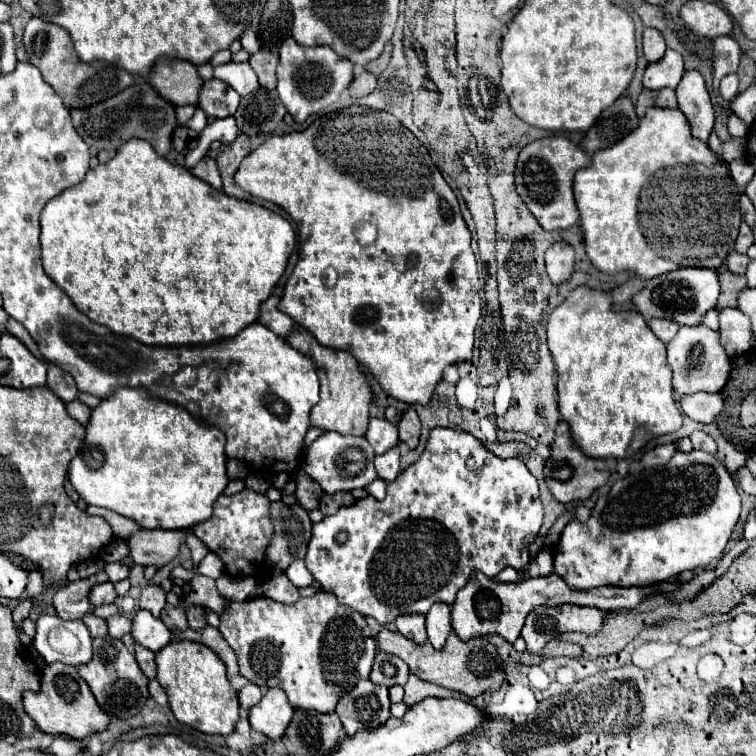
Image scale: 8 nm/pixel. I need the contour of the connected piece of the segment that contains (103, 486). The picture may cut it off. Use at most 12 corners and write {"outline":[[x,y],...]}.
{"outline":[[122,387],[68,475],[86,505],[188,529],[228,485],[218,427]]}

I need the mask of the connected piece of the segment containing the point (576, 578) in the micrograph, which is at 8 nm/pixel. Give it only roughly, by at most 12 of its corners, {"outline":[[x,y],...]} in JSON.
{"outline":[[676,453],[570,521],[574,591],[718,561],[740,515],[710,453]]}

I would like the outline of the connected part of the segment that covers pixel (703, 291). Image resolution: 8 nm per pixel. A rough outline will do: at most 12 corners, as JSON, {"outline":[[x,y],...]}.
{"outline":[[684,267],[634,295],[644,319],[698,325],[716,307],[716,271]]}

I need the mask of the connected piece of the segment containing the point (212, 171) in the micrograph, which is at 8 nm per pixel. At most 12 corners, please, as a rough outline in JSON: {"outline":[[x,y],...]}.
{"outline":[[204,159],[192,169],[198,179],[222,189],[216,161]]}

